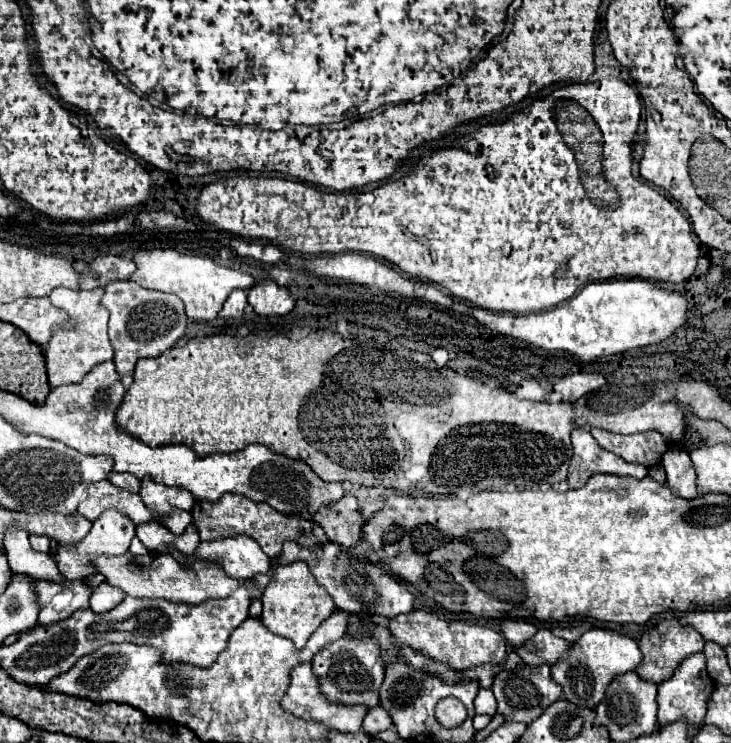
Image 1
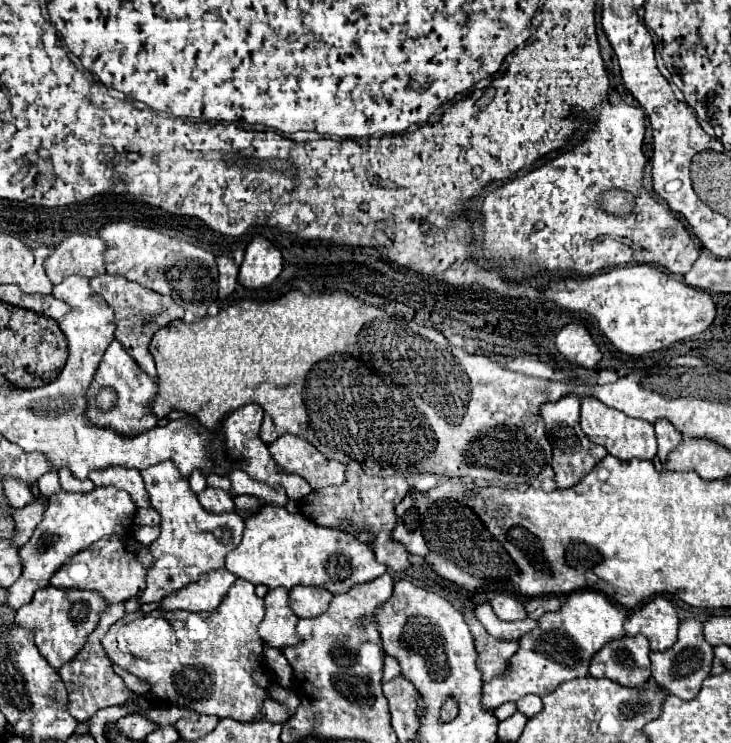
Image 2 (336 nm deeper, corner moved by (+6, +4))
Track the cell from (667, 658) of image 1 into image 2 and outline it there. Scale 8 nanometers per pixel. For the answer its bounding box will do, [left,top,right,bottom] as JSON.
[625,596,679,652]

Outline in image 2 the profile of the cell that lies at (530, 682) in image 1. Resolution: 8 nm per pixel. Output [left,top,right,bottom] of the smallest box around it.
[465,612,519,682]

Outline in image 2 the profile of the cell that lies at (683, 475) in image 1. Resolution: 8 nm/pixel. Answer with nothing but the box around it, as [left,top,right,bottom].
[655,420,681,464]

